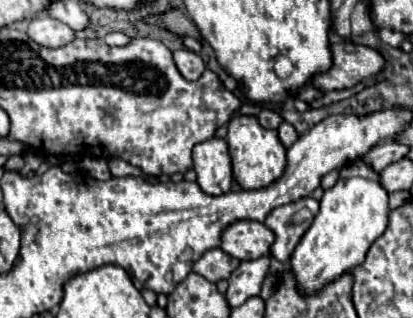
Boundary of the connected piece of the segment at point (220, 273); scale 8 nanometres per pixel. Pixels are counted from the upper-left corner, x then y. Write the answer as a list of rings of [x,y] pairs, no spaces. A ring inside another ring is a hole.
[[[213,248],[209,252],[205,252],[199,260],[195,260],[193,270],[201,276],[205,276],[207,280],[211,280],[213,284],[217,284],[219,280],[227,280],[229,274],[239,266],[239,260],[225,254],[221,248]]]

